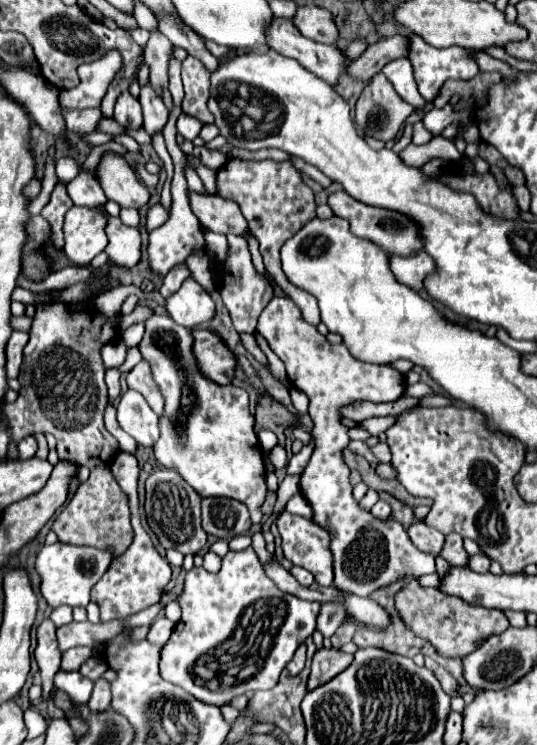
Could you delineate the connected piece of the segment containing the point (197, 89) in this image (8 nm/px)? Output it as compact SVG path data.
M186 56L182 62L182 82L184 82L184 100L182 110L188 116L198 118L202 124L212 124L214 116L208 112L208 88L210 72L194 56Z

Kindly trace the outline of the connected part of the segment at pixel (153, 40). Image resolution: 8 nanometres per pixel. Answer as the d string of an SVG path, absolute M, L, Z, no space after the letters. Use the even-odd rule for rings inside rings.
M150 32L150 40L144 48L144 56L146 56L146 64L150 66L152 86L156 86L158 94L164 86L168 86L166 70L168 70L170 50L172 50L172 44L168 44L166 36L162 36L160 32Z

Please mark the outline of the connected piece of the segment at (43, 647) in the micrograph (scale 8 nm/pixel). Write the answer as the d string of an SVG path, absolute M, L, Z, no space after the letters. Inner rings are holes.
M46 618L38 630L36 630L36 638L38 638L38 646L34 650L34 656L38 660L40 666L40 674L42 674L42 700L48 700L54 688L54 674L60 668L60 650L56 648L56 626L50 618Z

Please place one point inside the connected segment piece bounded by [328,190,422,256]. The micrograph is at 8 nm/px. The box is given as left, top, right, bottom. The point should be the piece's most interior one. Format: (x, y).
(394, 233)

